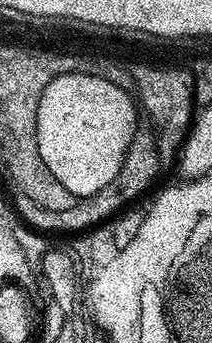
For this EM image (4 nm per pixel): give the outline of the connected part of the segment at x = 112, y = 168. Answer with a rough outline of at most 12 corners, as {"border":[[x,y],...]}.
{"border":[[72,70],[43,89],[43,165],[70,196],[115,180],[134,96]]}

